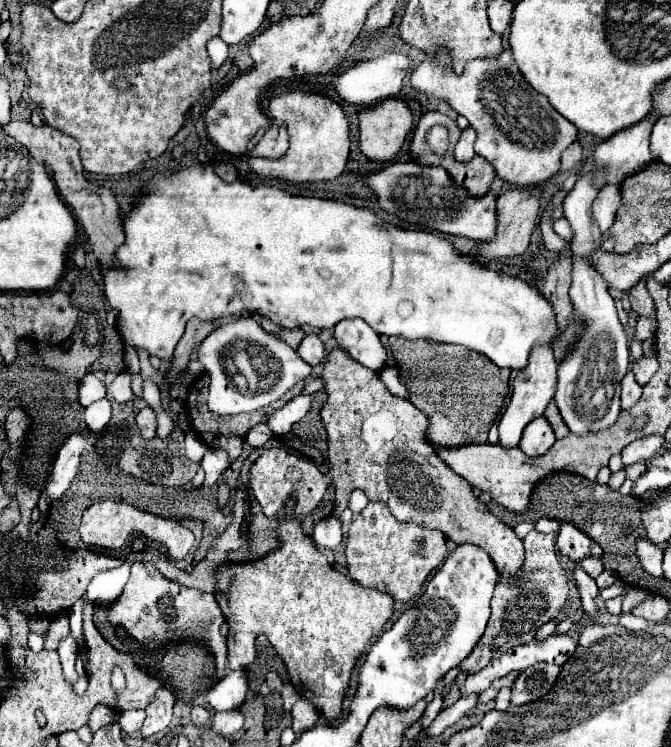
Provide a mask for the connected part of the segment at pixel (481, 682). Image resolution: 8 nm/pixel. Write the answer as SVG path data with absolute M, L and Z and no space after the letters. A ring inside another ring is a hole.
M552 633L542 641L532 639L526 645L512 647L512 651L506 651L500 659L494 659L480 673L470 675L464 687L460 689L460 695L466 697L474 691L486 691L492 685L492 681L508 675L510 671L524 671L526 667L536 663L564 665L574 651L576 651L576 641L566 633Z

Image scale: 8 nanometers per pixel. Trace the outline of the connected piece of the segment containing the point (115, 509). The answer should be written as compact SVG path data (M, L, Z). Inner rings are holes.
M100 501L100 503L90 505L82 515L80 537L88 547L102 547L102 549L112 549L112 551L124 549L134 539L145 538L144 541L154 539L154 541L146 541L146 543L158 543L160 541L162 545L166 545L166 549L170 551L174 561L185 559L194 543L192 531L182 527L180 521L164 519L164 517L140 511L128 503L116 503L116 501Z

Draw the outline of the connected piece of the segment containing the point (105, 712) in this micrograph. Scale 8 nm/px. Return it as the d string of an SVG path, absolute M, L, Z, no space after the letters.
M98 705L98 707L92 711L92 715L90 715L88 727L90 727L92 731L98 731L100 727L110 725L110 723L114 723L114 721L116 721L116 713L112 713L112 709L108 709L108 707L104 707L104 705Z

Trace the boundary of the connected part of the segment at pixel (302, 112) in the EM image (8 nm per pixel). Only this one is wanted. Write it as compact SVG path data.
M290 91L270 101L270 115L272 119L280 119L286 125L290 147L286 155L280 159L249 157L248 165L254 173L262 177L276 177L294 183L304 183L304 181L336 179L344 171L350 151L350 139L348 139L348 119L338 103L322 95Z

